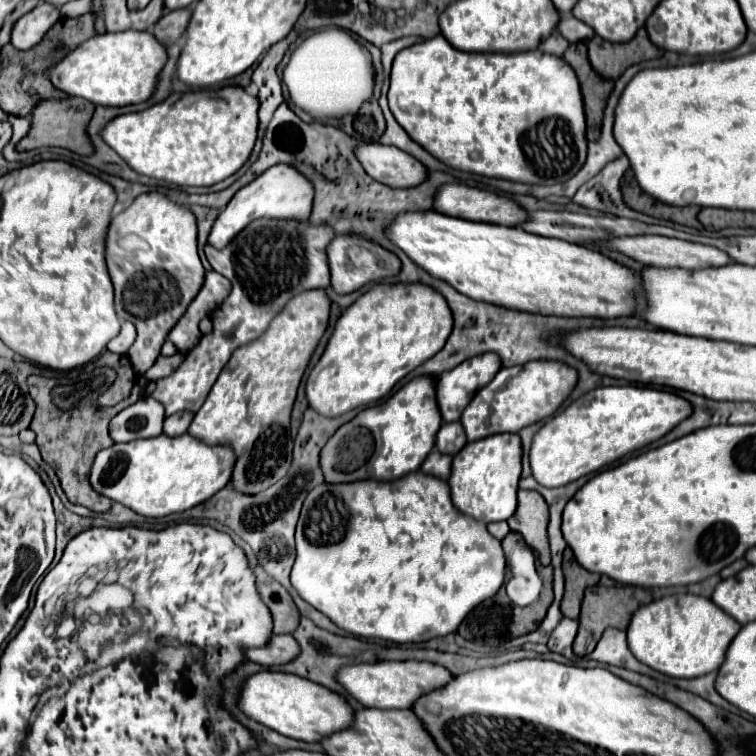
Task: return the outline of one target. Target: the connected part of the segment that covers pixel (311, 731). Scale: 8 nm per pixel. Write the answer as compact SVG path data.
M262 671L252 675L248 683L244 683L240 709L280 735L306 743L320 743L324 737L338 733L340 729L348 729L348 721L354 713L350 703L340 693L334 693L324 685L320 687L304 677L280 671Z

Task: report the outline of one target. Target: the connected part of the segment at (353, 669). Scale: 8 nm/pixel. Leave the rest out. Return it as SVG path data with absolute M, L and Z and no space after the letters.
M380 661L380 663L360 663L348 665L338 671L338 681L346 691L356 697L364 707L378 709L412 709L418 697L444 687L454 675L436 663L426 661Z

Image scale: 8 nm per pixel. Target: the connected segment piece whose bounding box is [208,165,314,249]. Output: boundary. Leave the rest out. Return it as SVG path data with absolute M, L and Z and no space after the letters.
M274 165L272 169L264 171L260 177L256 177L252 183L242 187L232 197L232 201L226 205L226 209L218 215L218 219L210 231L208 243L222 249L224 245L228 245L232 241L232 237L236 237L240 233L240 229L244 229L250 221L254 221L258 217L302 219L304 221L310 217L312 201L314 201L312 181L308 181L302 173L296 173L296 169L292 169L292 165Z

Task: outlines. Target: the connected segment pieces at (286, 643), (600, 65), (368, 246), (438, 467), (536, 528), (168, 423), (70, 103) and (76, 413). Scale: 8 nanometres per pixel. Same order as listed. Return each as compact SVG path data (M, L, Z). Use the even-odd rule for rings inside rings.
M274 635L266 647L248 649L246 655L254 663L270 667L286 665L288 661L292 661L292 657L296 657L296 653L300 653L300 645L296 645L292 635Z
M640 29L636 37L628 43L610 43L598 35L588 41L588 57L594 71L600 77L612 81L616 81L630 65L644 59L656 59L660 55L662 51L652 45L646 35L646 29Z
M336 237L328 245L328 263L332 271L332 287L340 295L352 293L370 281L382 281L386 277L394 277L402 267L400 259L392 251L364 237Z
M434 449L434 451L430 451L430 455L426 457L426 461L422 463L420 469L428 475L434 475L434 477L440 477L446 481L450 477L450 465L452 465L452 457Z
M518 491L518 509L508 519L512 531L522 533L524 541L538 553L542 565L550 565L550 549L548 549L548 505L544 497L536 491Z
M192 411L174 413L174 415L166 417L166 421L164 421L164 433L170 435L170 437L184 435L188 431L188 425L192 423L192 419L194 419L194 413Z
M68 97L68 99L46 99L36 105L32 111L32 129L30 133L20 141L18 149L28 151L28 149L38 149L38 147L64 147L70 149L78 155L92 155L94 147L90 143L90 137L86 133L88 121L92 119L94 105L86 99L80 97Z
M32 375L28 377L28 389L30 389L30 397L36 401L36 413L34 413L34 419L32 419L32 425L30 429L36 433L36 445L40 447L40 453L42 453L42 459L56 471L60 483L62 483L62 489L68 497L68 501L72 503L78 503L78 505L84 505L88 507L90 511L98 511L102 513L104 511L104 501L106 497L96 493L88 481L90 477L90 469L92 469L92 463L94 463L94 457L98 451L114 445L112 437L108 435L108 423L110 419L124 407L132 405L134 401L138 401L142 395L144 395L144 389L148 385L148 379L140 377L136 381L136 385L132 387L132 393L130 397L126 397L124 401L120 401L118 405L114 407L96 407L92 401L86 405L86 407L76 407L72 411L60 411L58 407L52 405L52 399L50 399L50 389L54 387L56 383L52 379L46 379L46 377L40 377L40 375Z

